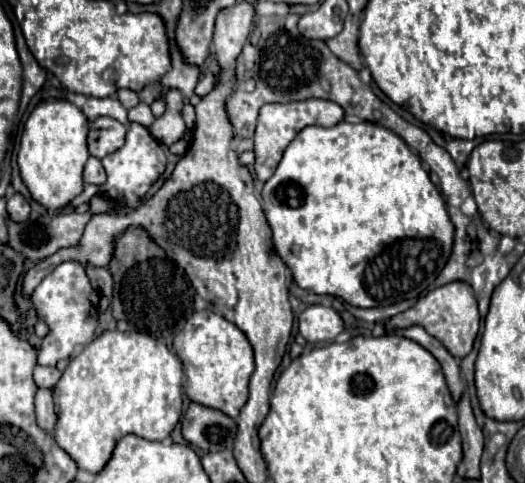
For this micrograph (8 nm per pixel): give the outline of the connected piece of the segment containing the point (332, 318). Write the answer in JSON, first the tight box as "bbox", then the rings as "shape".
{"bbox":[300,305,342,343],"shape":[[[310,305],[302,315],[300,321],[300,335],[308,343],[320,343],[320,341],[332,341],[342,331],[342,317],[332,309],[324,305]]]}

